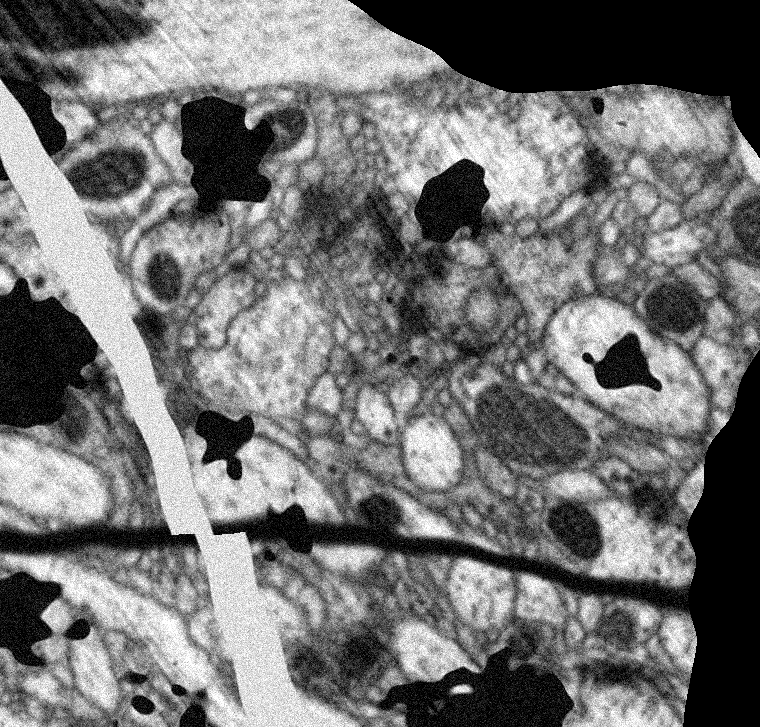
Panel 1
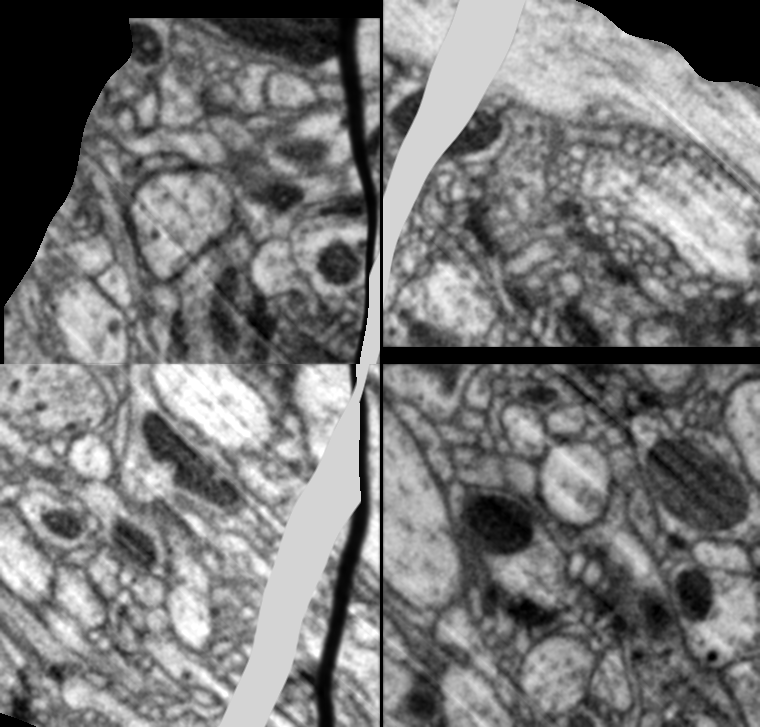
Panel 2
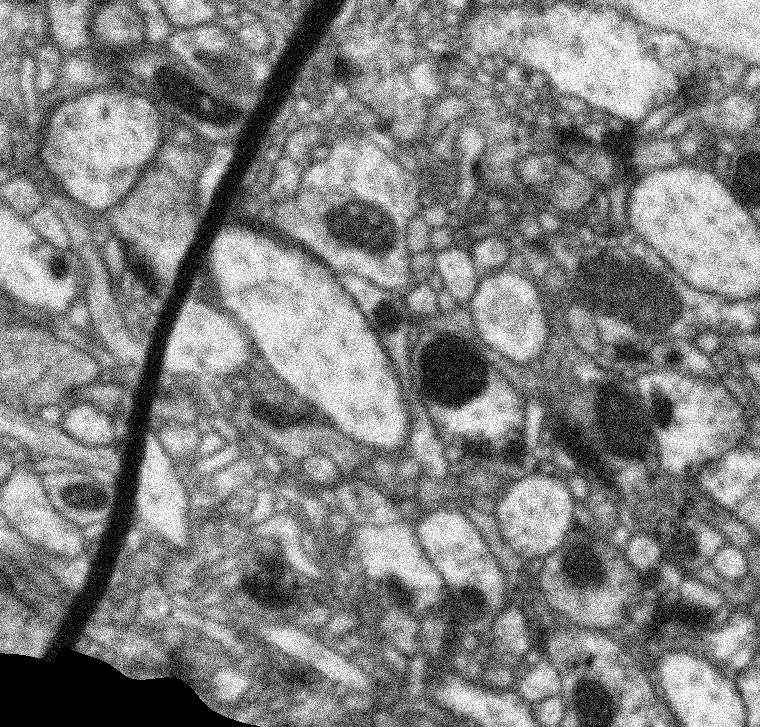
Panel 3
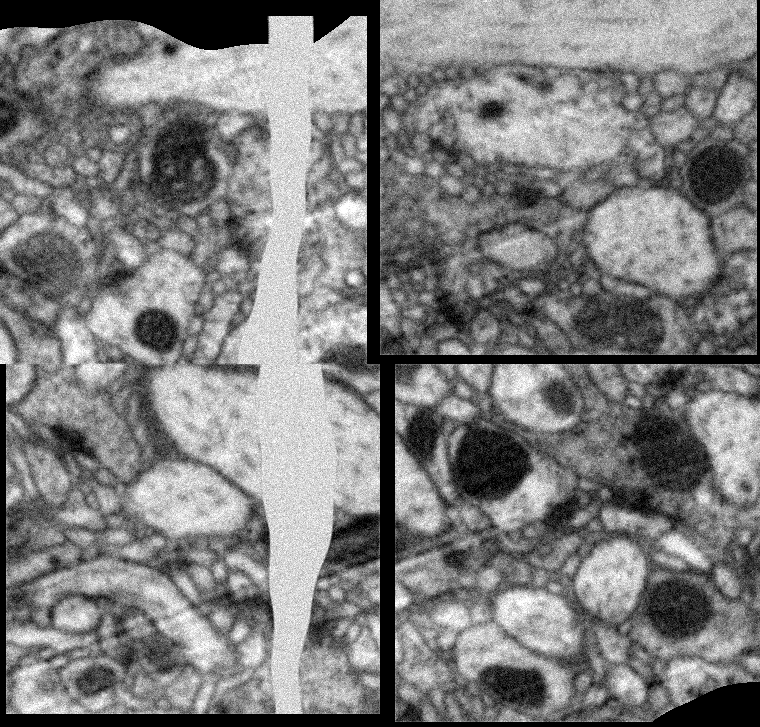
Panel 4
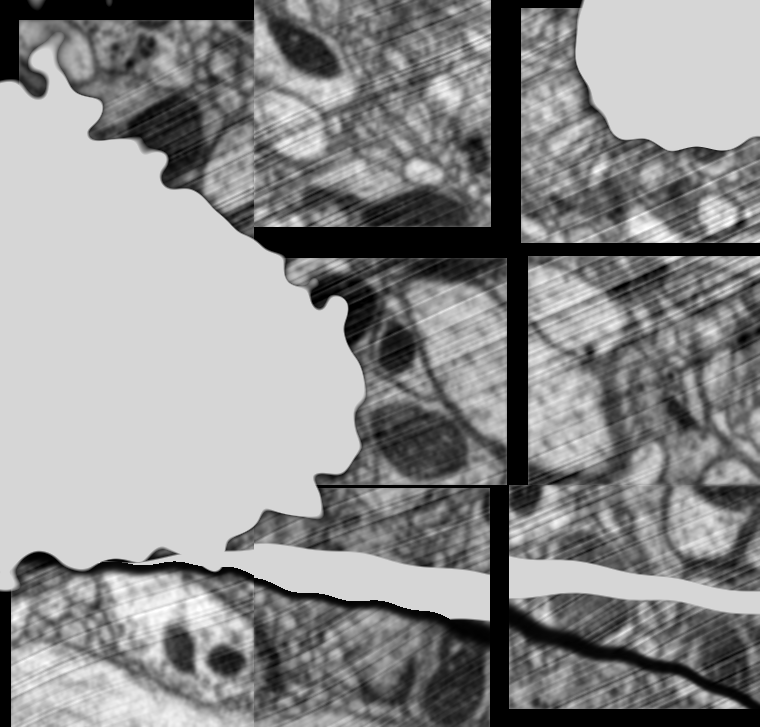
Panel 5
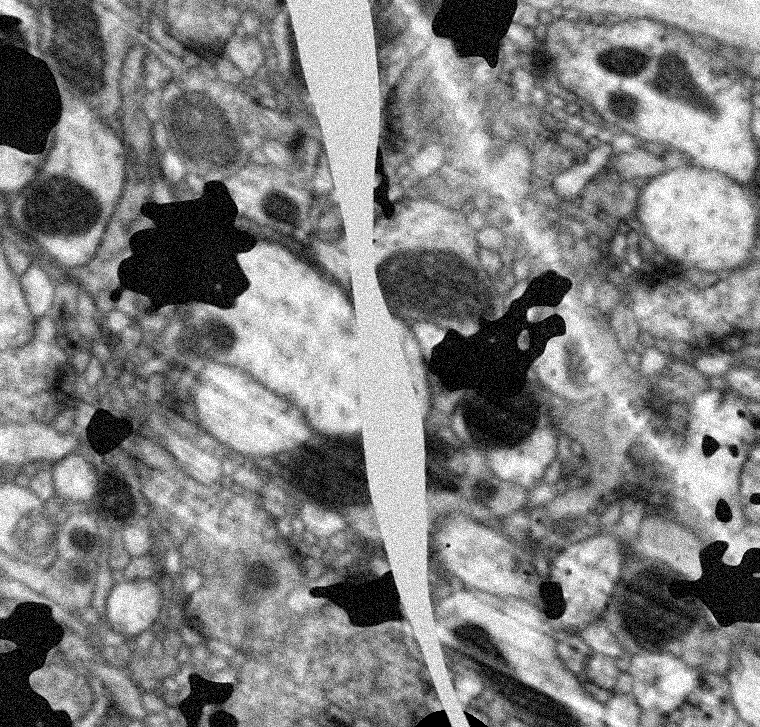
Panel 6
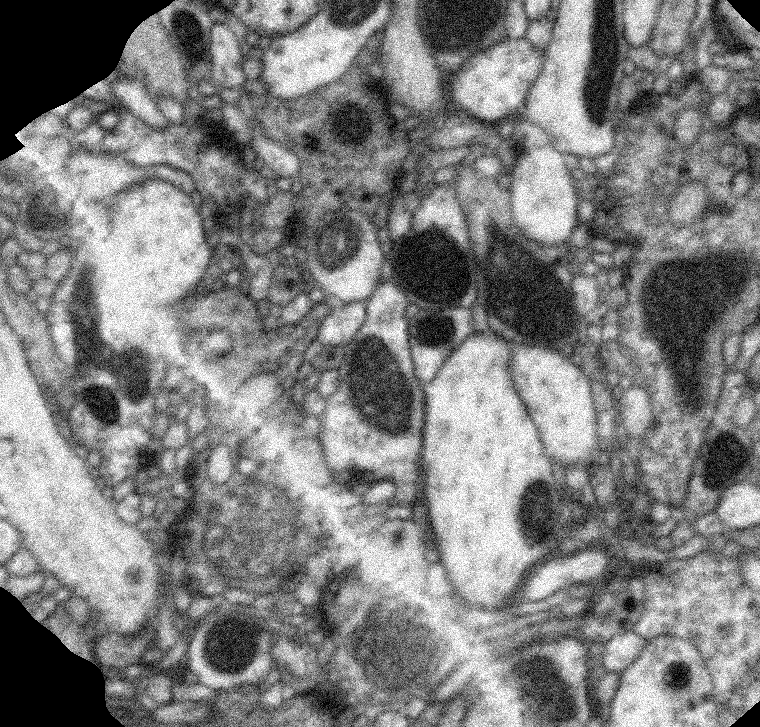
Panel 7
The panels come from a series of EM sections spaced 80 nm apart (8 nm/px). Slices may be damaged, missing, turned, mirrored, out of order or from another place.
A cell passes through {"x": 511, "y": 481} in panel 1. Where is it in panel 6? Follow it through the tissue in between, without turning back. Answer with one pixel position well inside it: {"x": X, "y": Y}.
{"x": 624, "y": 323}

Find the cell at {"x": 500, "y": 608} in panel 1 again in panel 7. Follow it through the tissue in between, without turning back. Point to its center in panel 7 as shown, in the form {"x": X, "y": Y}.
{"x": 492, "y": 85}

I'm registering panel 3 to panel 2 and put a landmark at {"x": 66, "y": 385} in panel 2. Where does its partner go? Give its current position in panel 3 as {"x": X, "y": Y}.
{"x": 38, "y": 353}

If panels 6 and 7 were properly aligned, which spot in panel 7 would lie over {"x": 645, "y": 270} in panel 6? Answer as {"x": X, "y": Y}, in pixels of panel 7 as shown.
{"x": 223, "y": 230}

